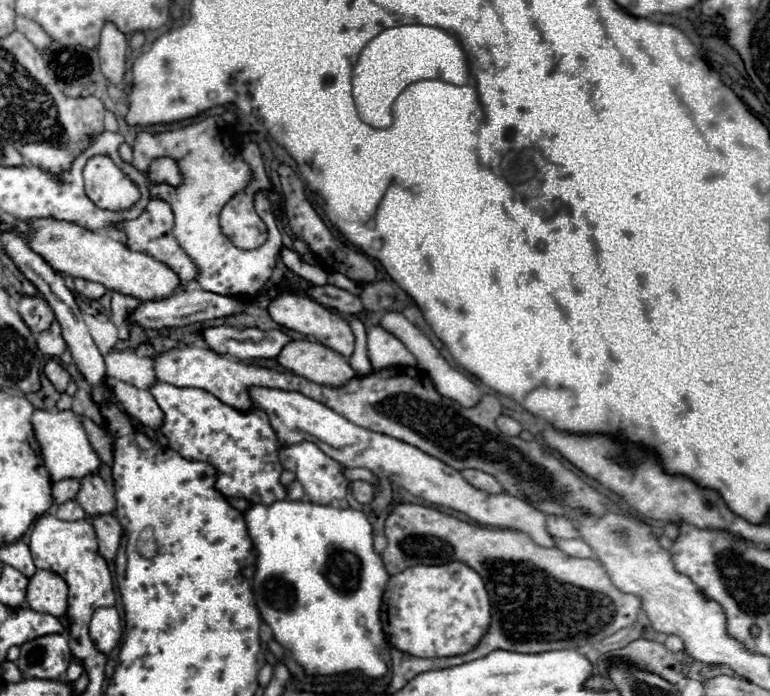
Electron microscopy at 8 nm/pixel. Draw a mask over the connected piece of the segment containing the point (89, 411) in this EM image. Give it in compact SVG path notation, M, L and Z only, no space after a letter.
M80 387L74 395L74 405L72 405L72 411L80 417L88 417L92 419L98 427L106 427L106 419L100 411L100 407L92 401L92 395L90 395L90 389L88 387Z

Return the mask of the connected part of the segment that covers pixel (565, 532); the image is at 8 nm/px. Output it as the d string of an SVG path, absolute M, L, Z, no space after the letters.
M548 515L546 525L548 525L550 535L554 535L554 537L558 537L558 539L574 539L574 537L578 537L576 527L574 527L574 525L572 525L572 521L568 521L566 517Z

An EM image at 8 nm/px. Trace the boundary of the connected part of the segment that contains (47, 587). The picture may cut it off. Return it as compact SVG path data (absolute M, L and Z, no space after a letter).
M36 571L30 577L26 589L26 603L38 613L50 613L62 617L66 613L68 585L66 581L52 571Z

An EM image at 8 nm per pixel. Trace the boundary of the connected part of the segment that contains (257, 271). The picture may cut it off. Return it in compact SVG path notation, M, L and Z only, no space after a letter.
M204 117L186 127L164 131L164 133L148 133L140 131L134 141L134 159L132 165L140 171L146 171L150 161L156 157L172 157L182 169L182 185L180 187L160 187L152 185L152 197L162 197L172 205L174 211L174 237L184 253L196 263L198 277L196 281L204 291L220 293L220 295L240 295L254 297L272 277L276 267L276 257L282 247L282 237L278 227L268 229L268 241L254 249L242 251L232 245L232 241L222 233L218 215L220 209L232 199L234 193L242 191L250 181L250 167L242 159L240 149L236 147L232 135L220 123L220 117Z

